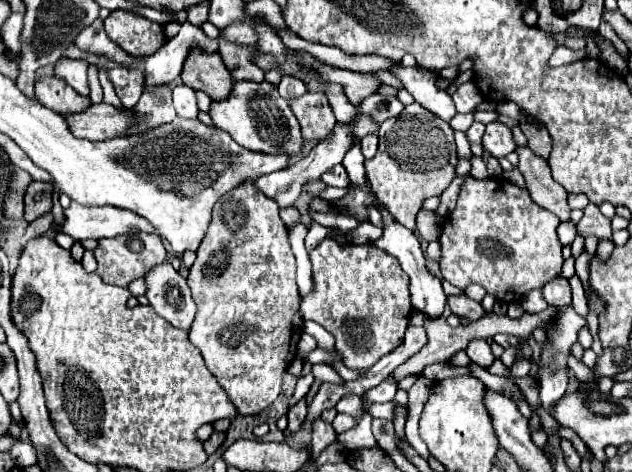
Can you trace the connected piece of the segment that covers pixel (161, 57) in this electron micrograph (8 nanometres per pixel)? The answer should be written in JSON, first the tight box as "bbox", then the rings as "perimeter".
{"bbox":[145,20,219,89],"perimeter":[[[186,20],[173,39],[169,39],[155,55],[145,59],[145,71],[149,71],[145,77],[145,87],[149,89],[173,83],[193,49],[199,49],[203,53],[217,53],[219,45],[215,39],[209,39],[201,27],[195,27]]]}

